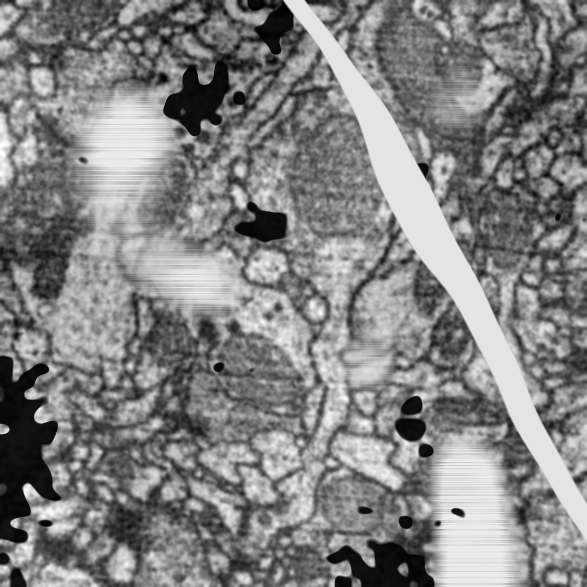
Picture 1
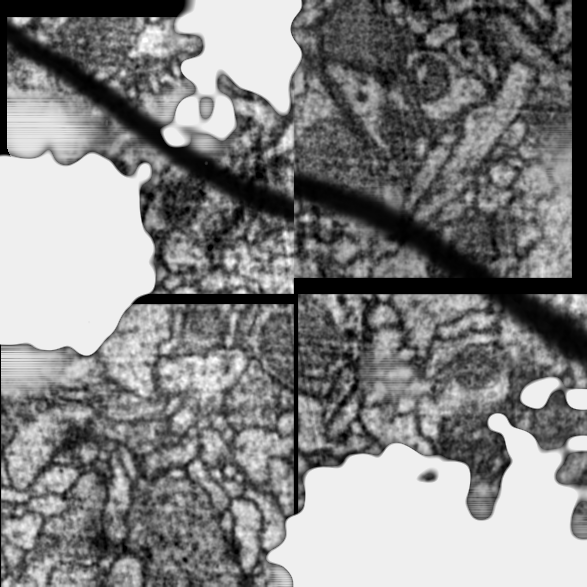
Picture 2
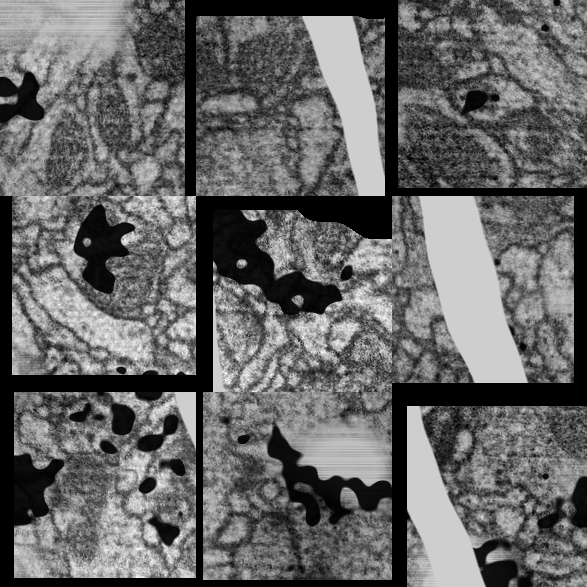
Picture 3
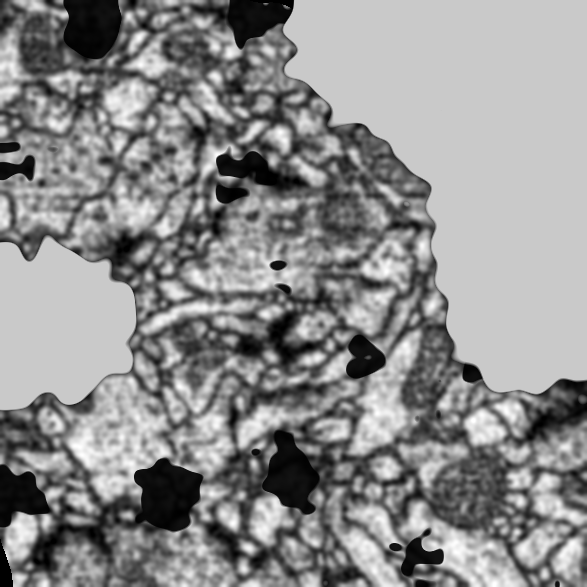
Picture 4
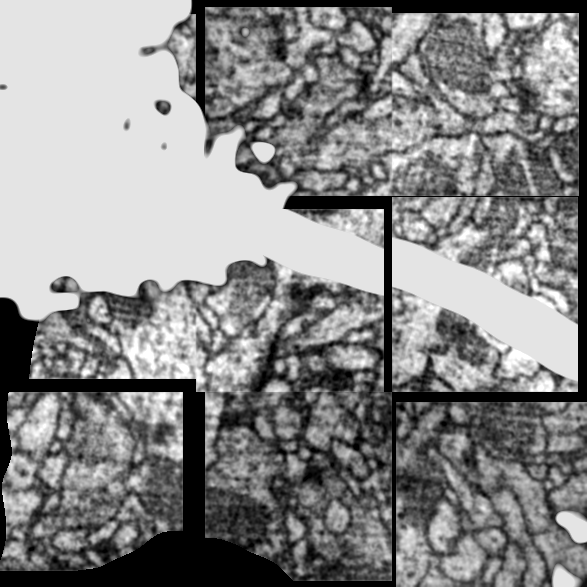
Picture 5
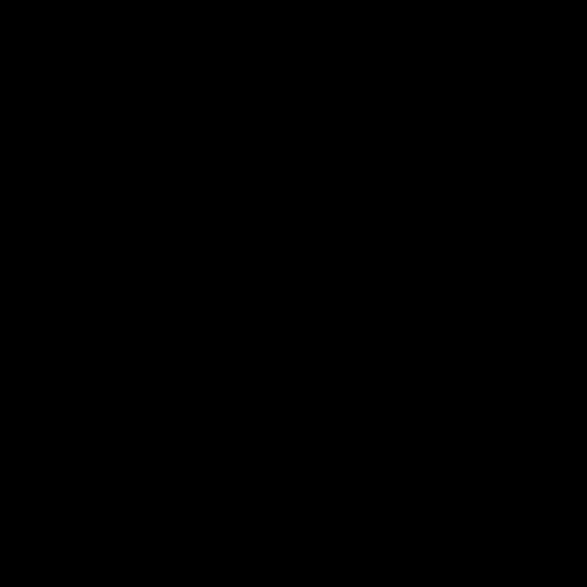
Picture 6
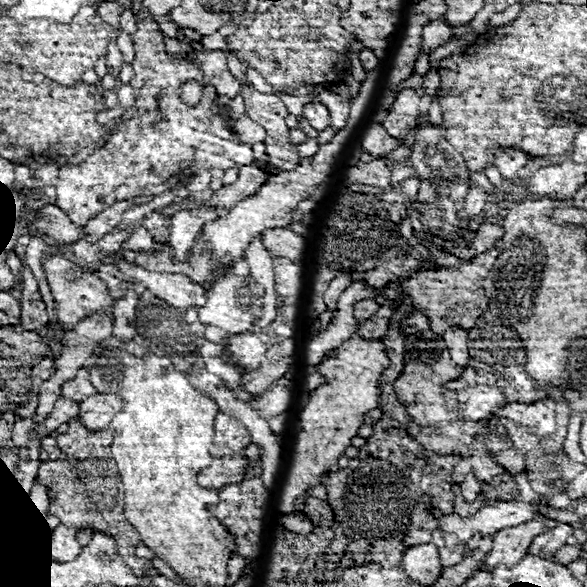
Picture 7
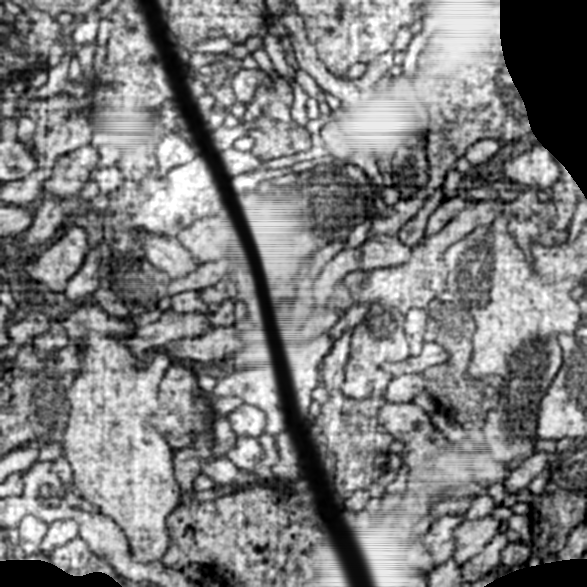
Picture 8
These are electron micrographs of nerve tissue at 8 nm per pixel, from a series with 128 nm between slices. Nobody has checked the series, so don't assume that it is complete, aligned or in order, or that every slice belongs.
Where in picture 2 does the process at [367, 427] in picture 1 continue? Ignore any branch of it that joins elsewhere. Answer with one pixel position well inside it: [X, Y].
[377, 393]

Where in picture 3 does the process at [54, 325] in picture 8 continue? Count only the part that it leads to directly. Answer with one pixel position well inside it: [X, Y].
[270, 491]

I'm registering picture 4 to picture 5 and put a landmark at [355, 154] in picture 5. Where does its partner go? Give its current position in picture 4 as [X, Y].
[276, 275]

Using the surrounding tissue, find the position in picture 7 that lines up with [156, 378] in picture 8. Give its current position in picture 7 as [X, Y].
[209, 434]

